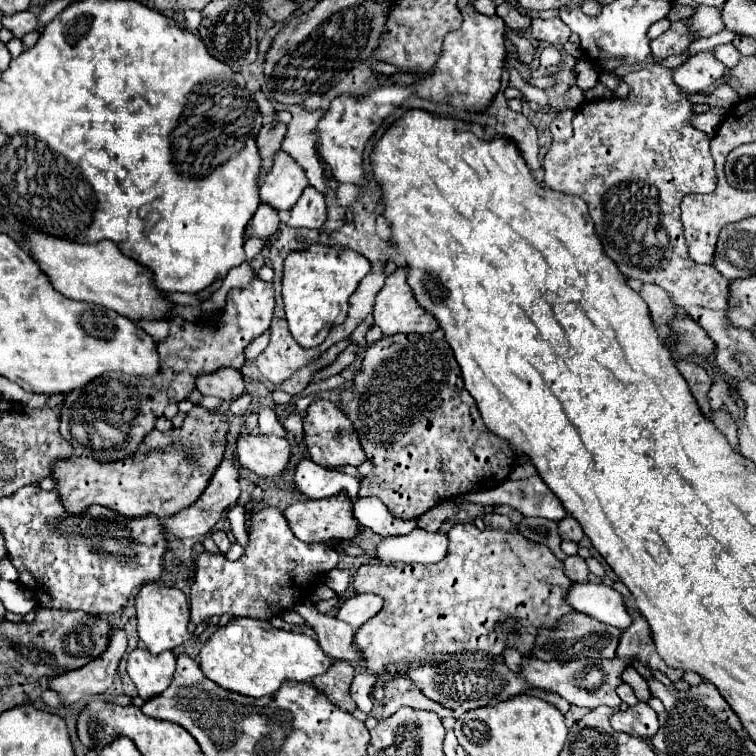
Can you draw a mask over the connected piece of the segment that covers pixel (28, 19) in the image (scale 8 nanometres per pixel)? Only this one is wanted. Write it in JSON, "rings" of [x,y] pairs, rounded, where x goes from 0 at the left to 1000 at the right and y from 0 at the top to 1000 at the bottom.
{"rings":[[[40,13],[24,16],[21,21],[3,21],[3,34],[13,40],[19,50],[29,50],[32,45],[42,42],[48,37],[48,29],[48,19],[42,19]]]}

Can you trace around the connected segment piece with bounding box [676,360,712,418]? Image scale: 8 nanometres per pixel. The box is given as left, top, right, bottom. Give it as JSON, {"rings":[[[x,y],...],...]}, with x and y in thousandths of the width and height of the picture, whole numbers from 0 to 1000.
{"rings":[[[894,476],[894,487],[905,497],[905,503],[910,505],[913,519],[915,519],[915,524],[921,526],[921,532],[926,537],[926,545],[934,553],[939,553],[939,534],[937,534],[937,516],[942,511],[939,495],[929,484],[923,484],[918,479],[910,479],[910,476]]]}

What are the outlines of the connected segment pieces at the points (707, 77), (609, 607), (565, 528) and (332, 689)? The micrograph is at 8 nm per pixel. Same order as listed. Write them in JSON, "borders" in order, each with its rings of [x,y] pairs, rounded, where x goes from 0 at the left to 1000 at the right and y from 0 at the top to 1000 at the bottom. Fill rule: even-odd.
{"borders":[[[[923,69],[913,74],[905,85],[892,90],[892,106],[905,116],[905,122],[931,122],[939,111],[955,103],[960,87],[947,79],[939,69]]],[[[757,770],[757,778],[751,778],[751,788],[746,791],[762,810],[804,823],[820,833],[828,833],[836,825],[836,817],[828,810],[828,799],[823,788],[799,772]]],[[[749,683],[746,688],[738,690],[738,704],[743,714],[757,714],[757,717],[767,717],[772,709],[767,693],[757,683]]],[[[444,876],[434,884],[431,892],[418,894],[413,899],[413,905],[431,918],[444,934],[468,942],[471,939],[471,929],[463,921],[463,907],[466,907],[466,897],[468,897],[471,886],[468,881],[463,881],[460,876]]]]}

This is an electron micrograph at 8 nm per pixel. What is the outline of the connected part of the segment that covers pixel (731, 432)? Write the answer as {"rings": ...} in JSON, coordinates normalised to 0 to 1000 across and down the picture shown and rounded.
{"rings":[[[942,542],[942,558],[960,577],[960,582],[971,593],[976,593],[976,574],[974,574],[974,561],[971,561],[968,550],[963,545],[958,545],[958,542]]]}

